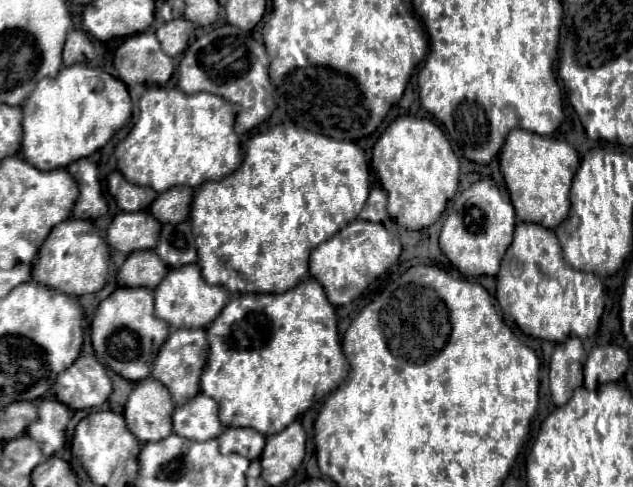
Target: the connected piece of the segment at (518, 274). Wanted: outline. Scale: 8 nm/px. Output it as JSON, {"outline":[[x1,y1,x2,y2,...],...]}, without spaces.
{"outline":[[519,223,501,269,496,275,495,296,506,320,531,337,563,343,567,337,591,337,603,314,603,283,593,273,573,269,563,261,553,229]]}

